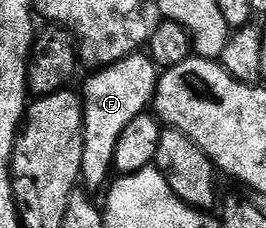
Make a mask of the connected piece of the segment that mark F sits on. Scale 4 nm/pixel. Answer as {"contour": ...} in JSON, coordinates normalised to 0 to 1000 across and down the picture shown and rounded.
{"contour":[[[523,228],[350,311],[320,360],[301,404],[316,452],[305,803],[335,846],[353,851],[410,803],[444,605],[504,518],[560,478],[583,434],[598,320],[568,250]]]}

